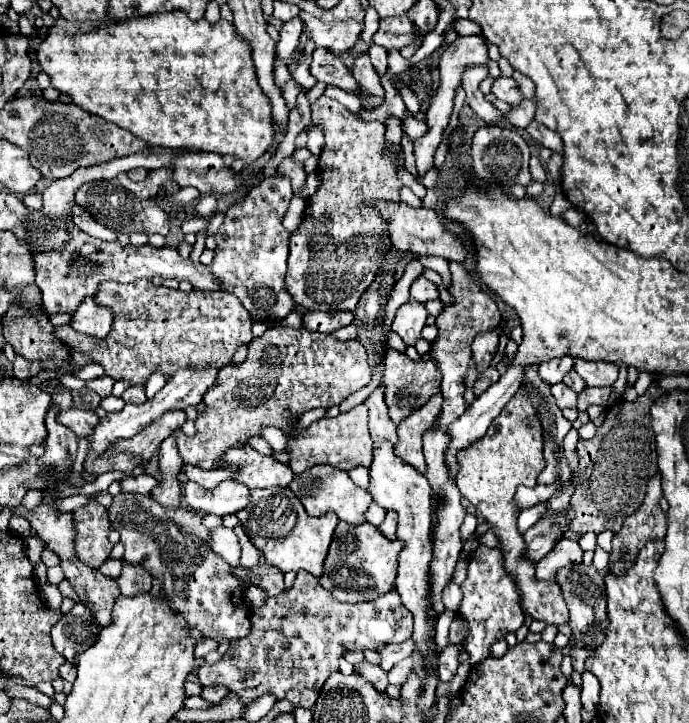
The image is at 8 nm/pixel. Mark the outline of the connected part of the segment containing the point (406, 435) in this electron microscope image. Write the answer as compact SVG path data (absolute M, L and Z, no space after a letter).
M435 394L433 398L429 398L425 406L421 406L421 410L415 410L397 428L401 442L395 446L395 454L421 474L427 472L427 464L423 458L423 434L433 430L441 414L441 404L443 404L443 396Z

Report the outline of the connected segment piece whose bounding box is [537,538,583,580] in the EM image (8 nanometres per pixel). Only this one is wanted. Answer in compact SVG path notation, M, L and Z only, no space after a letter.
M561 538L561 542L541 560L537 562L537 578L539 580L549 580L555 578L559 568L573 566L583 562L583 550L575 540Z

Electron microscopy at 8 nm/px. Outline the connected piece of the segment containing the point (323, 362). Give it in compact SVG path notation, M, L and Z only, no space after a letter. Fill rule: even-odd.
M269 328L263 336L255 338L249 344L249 354L243 364L221 368L217 386L213 386L213 390L209 390L209 394L205 394L203 398L205 412L197 418L197 434L185 436L181 429L172 433L179 446L179 454L183 458L183 466L201 466L205 470L225 468L225 452L235 446L245 446L253 436L261 436L263 426L277 426L285 430L303 412L341 404L347 396L361 390L369 382L371 368L367 364L367 352L359 340L341 342L333 334L311 332L307 328Z

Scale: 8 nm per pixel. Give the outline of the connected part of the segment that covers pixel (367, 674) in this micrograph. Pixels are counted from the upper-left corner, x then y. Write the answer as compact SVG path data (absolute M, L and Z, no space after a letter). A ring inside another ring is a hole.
M363 660L363 664L357 666L355 670L357 670L367 682L371 682L379 692L383 692L383 690L389 686L387 674L381 670L381 666L373 666L373 664L369 664L369 662Z

